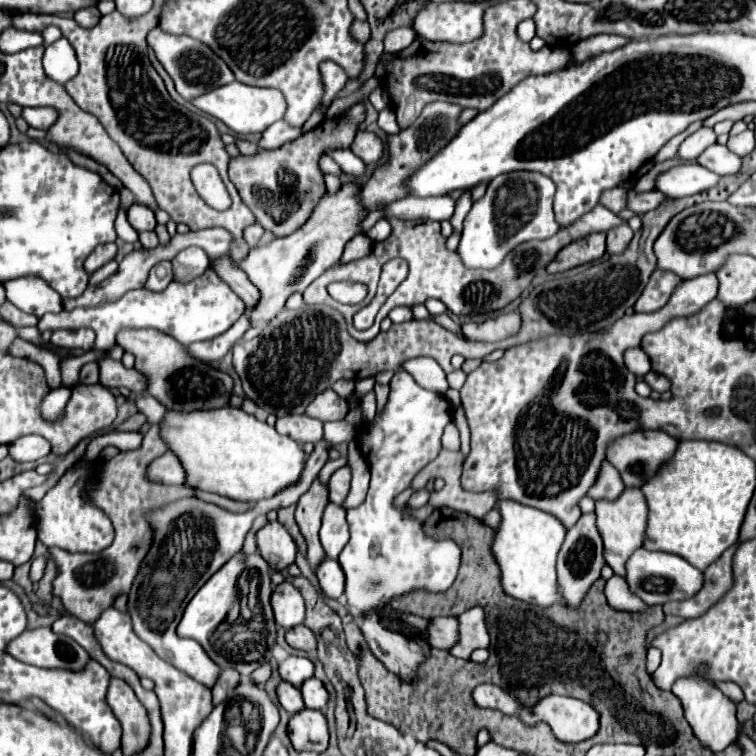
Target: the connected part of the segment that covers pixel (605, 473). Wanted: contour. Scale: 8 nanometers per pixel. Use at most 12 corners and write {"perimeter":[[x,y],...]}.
{"perimeter":[[604,460],[588,490],[594,500],[614,500],[624,484],[616,468]]}

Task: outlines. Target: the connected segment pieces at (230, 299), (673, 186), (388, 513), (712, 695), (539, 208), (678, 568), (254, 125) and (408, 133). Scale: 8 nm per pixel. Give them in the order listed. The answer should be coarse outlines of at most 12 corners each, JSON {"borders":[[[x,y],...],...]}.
{"borders":[[[214,270],[162,292],[44,314],[40,332],[90,326],[108,350],[122,328],[182,346],[212,340],[245,304]],[[678,164],[656,176],[656,190],[682,198],[716,186],[704,166]],[[400,370],[358,432],[366,500],[338,562],[358,614],[452,586],[460,548],[394,498],[440,452],[442,394]],[[700,676],[672,686],[698,742],[734,742],[736,706]],[[496,176],[472,204],[458,246],[494,268],[518,244],[554,236],[554,182]],[[640,548],[626,582],[644,604],[692,598],[702,572]],[[242,82],[192,100],[236,134],[260,134],[286,112],[280,90]],[[430,102],[388,136],[388,162],[364,184],[374,212],[406,198],[404,178],[460,132],[462,108]]]}

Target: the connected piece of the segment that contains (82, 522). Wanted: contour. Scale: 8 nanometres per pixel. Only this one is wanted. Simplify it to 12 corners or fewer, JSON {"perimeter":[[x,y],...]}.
{"perimeter":[[70,468],[36,504],[38,540],[100,552],[110,518],[84,492],[88,470]]}

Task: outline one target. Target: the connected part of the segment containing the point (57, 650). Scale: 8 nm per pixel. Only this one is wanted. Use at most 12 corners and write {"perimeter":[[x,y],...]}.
{"perimeter":[[50,628],[24,630],[6,654],[40,668],[82,670],[88,652]]}

